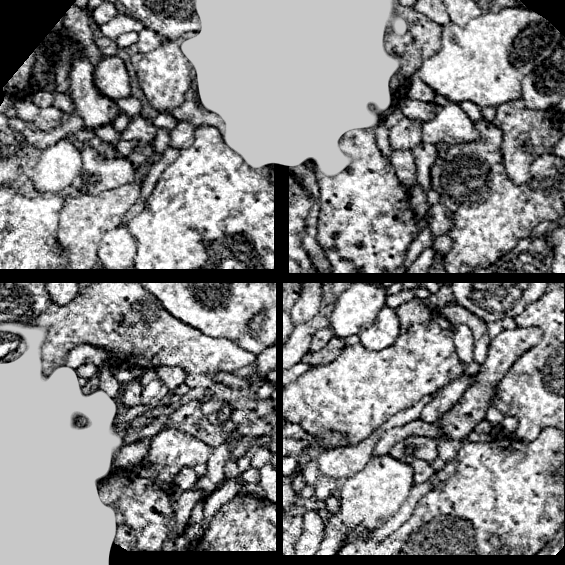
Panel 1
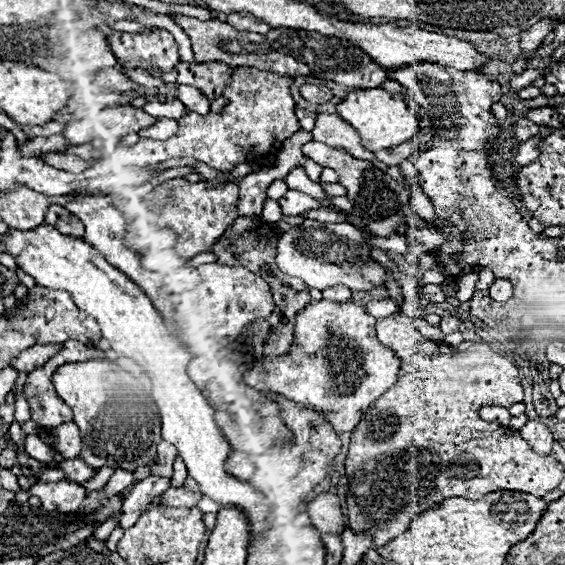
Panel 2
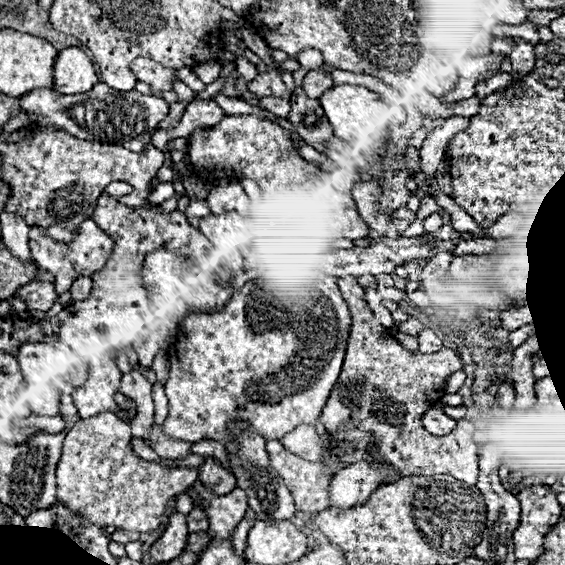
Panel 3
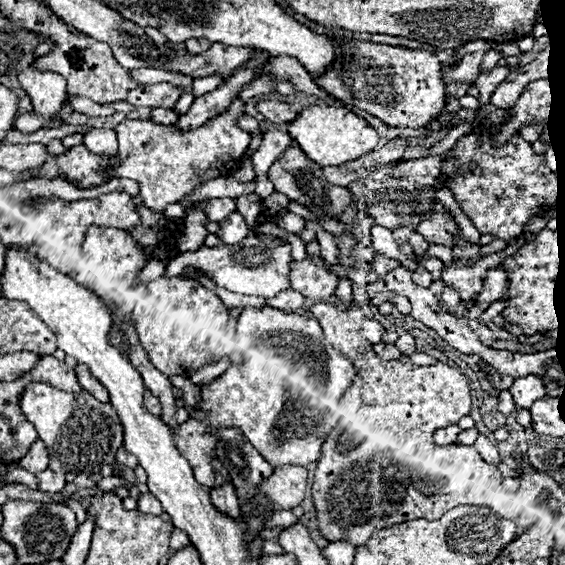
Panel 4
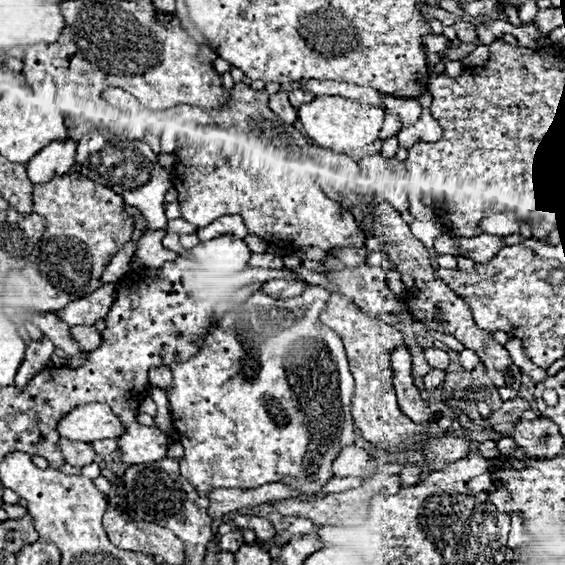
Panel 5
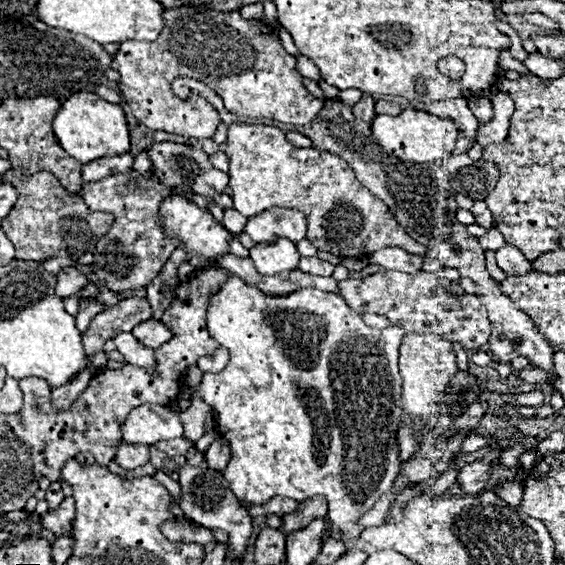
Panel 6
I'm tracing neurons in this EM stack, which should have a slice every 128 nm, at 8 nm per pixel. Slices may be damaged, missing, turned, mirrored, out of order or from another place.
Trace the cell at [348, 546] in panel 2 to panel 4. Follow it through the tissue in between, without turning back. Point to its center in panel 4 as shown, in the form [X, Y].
[340, 553]

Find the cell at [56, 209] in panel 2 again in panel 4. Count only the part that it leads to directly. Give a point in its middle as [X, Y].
[3, 227]

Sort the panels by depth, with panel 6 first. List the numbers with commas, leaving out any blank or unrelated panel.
6, 5, 1, 3, 4, 2

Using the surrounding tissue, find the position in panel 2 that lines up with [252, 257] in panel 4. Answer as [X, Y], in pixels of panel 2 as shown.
[303, 241]

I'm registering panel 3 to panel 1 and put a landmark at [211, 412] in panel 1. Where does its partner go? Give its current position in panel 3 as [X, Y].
[401, 275]

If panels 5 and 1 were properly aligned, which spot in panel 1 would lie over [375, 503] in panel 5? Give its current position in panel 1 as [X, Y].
[66, 256]

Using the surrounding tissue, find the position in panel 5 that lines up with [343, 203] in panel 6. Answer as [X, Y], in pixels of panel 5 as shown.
[284, 198]

